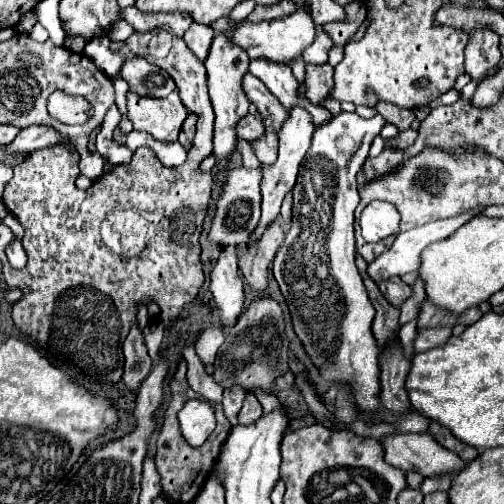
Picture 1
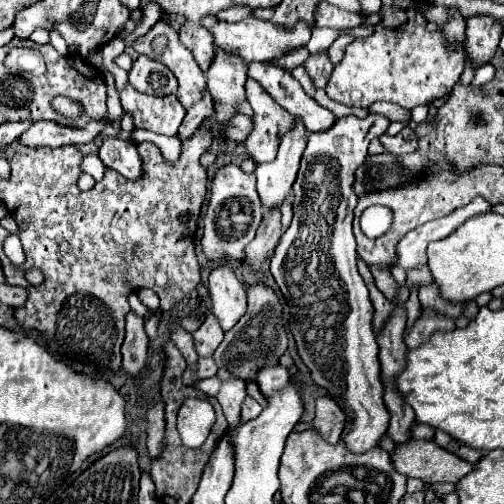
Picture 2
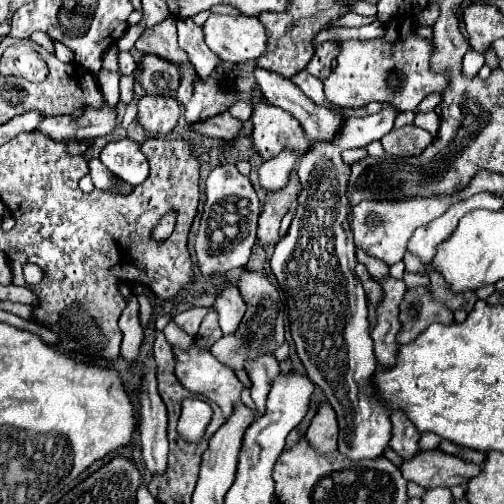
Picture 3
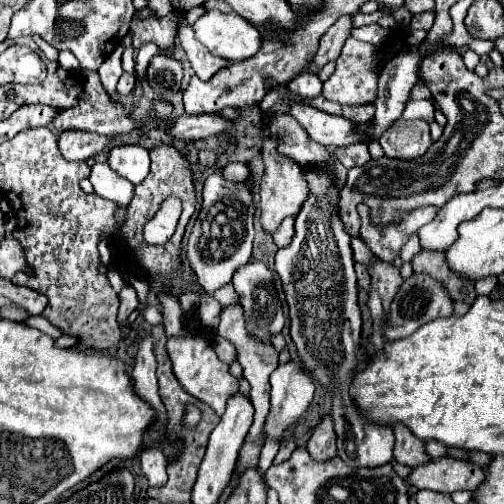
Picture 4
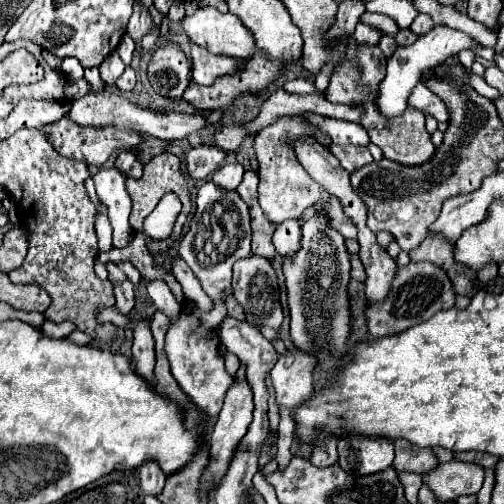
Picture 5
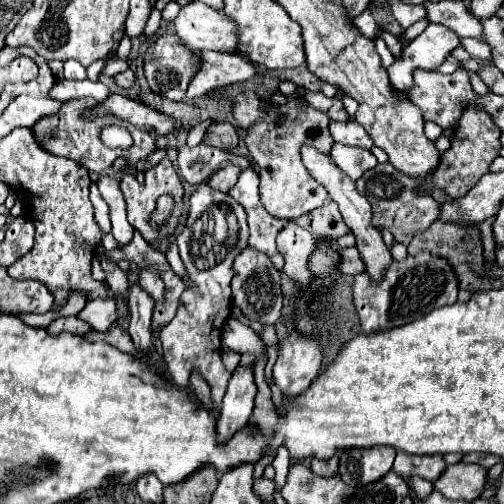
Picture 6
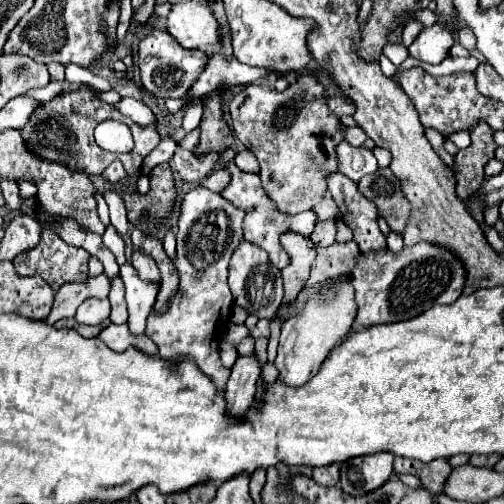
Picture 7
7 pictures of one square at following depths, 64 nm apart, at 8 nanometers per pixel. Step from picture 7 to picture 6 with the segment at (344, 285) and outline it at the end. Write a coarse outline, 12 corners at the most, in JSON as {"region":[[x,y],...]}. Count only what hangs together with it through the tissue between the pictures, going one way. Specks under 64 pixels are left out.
{"region":[[292,332],[280,342],[274,382],[284,398],[308,390],[322,350]]}

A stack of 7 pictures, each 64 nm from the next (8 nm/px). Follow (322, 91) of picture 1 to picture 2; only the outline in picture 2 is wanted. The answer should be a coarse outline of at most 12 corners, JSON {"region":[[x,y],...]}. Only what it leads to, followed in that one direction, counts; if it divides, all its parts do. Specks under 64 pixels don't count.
{"region":[[310,56],[304,62],[316,88],[324,88],[332,74],[328,56]]}

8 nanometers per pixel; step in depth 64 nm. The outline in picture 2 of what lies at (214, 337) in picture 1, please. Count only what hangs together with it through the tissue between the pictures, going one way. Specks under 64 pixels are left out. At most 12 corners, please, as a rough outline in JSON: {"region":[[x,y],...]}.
{"region":[[208,316],[194,332],[200,358],[208,358],[220,346],[224,330],[216,316]]}

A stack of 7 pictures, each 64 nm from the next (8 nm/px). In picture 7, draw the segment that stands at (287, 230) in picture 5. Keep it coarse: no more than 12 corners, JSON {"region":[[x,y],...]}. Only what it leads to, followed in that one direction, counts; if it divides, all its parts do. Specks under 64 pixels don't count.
{"region":[[284,232],[290,256],[282,270],[284,302],[296,300],[310,278],[316,246],[308,236]]}

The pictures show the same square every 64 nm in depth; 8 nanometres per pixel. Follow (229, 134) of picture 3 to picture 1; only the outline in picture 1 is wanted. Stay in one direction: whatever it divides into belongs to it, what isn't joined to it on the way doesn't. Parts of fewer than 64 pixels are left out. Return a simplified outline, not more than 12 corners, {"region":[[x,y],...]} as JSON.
{"region":[[248,114],[238,124],[238,138],[262,140],[260,114]]}

